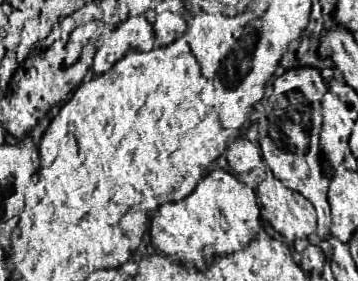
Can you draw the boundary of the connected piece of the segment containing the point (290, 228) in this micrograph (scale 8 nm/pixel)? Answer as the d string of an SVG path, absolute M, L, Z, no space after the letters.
M271 173L261 179L259 195L269 225L287 243L305 239L317 229L315 207L301 193L285 187Z

